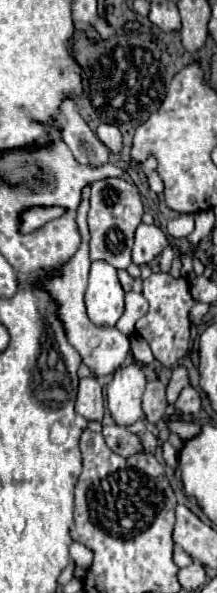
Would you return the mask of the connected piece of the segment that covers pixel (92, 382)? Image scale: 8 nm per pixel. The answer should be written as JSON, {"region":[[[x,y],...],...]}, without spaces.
{"region":[[[82,378],[80,380],[76,412],[80,416],[84,416],[86,420],[102,420],[104,400],[102,400],[102,388],[96,378]]]}

